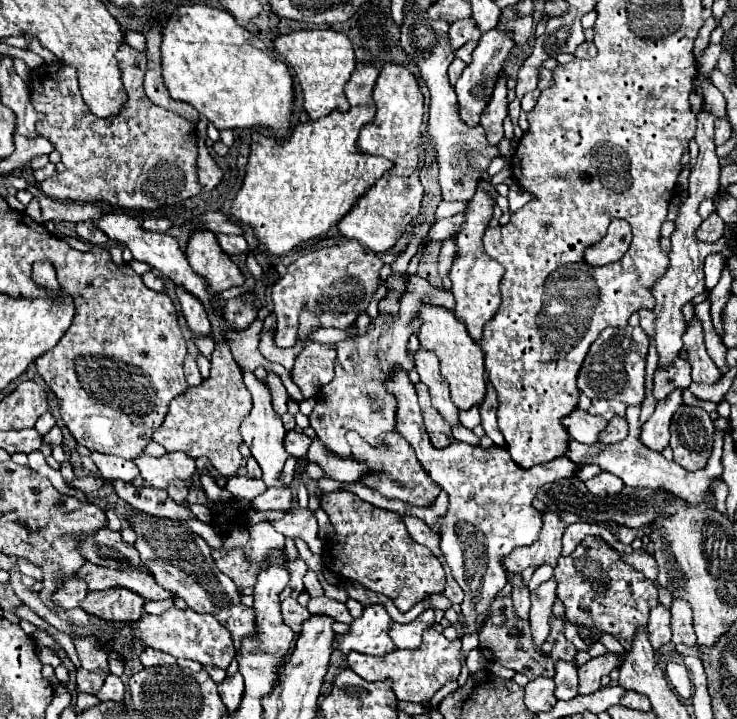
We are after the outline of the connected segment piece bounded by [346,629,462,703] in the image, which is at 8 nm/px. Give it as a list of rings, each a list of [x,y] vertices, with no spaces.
[[[426,629],[422,637],[422,645],[418,649],[396,649],[388,655],[382,657],[370,657],[370,655],[358,655],[350,653],[348,655],[348,667],[358,673],[366,681],[392,681],[392,691],[396,699],[402,701],[412,701],[412,703],[424,703],[434,697],[434,693],[444,687],[448,681],[456,681],[460,675],[460,639],[446,639],[442,633],[434,629]]]

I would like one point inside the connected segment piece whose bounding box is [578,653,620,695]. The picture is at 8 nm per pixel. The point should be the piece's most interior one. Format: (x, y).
(589, 675)

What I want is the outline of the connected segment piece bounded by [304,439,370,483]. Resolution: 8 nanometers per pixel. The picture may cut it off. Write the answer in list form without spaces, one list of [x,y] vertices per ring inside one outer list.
[[[320,439],[312,441],[304,457],[308,463],[316,463],[324,471],[324,477],[340,483],[358,483],[370,473],[370,469],[364,463],[328,451]]]

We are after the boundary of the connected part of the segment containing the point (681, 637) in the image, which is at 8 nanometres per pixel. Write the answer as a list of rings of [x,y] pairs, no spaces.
[[[674,599],[670,613],[672,613],[672,641],[694,645],[696,635],[694,635],[694,627],[692,627],[690,605],[684,599]]]

